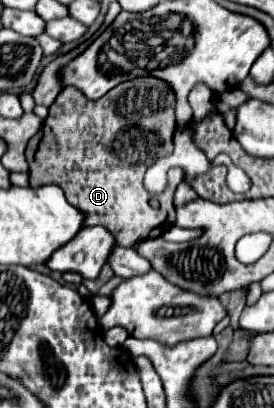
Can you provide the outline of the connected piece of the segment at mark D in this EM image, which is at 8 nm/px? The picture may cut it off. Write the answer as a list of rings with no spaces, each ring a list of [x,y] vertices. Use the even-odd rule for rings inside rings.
[[[138,77],[134,81],[120,83],[102,97],[102,101],[86,101],[82,93],[74,87],[64,87],[56,101],[48,107],[48,117],[44,119],[40,131],[32,137],[26,149],[26,159],[30,165],[30,185],[58,185],[68,203],[84,213],[84,225],[102,225],[106,227],[118,245],[132,247],[138,241],[160,237],[168,229],[156,229],[160,225],[172,227],[176,221],[174,211],[174,191],[184,179],[180,167],[168,171],[168,187],[160,195],[140,191],[146,169],[164,155],[172,153],[172,135],[174,135],[174,93],[170,85],[156,81],[154,77]]]

